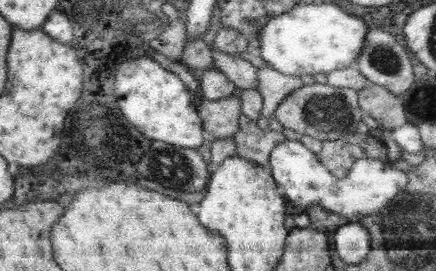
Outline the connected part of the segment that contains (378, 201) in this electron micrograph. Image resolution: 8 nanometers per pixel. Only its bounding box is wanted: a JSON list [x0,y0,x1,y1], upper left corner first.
[268,139,409,223]

